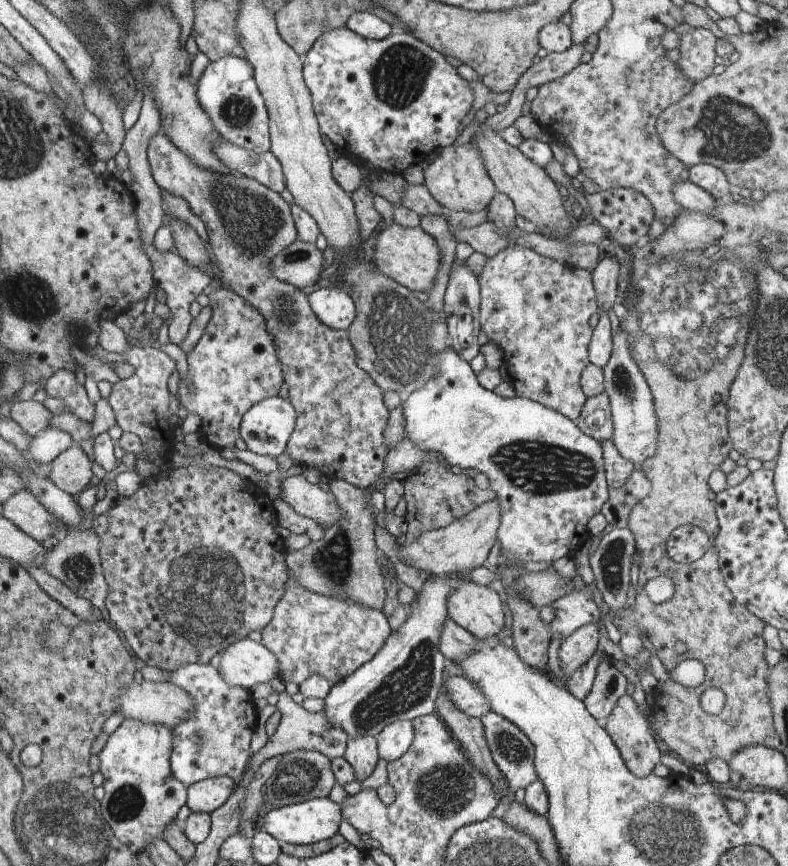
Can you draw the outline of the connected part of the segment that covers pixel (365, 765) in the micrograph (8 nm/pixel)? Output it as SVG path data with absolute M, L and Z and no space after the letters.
M372 736L348 738L348 748L343 758L354 768L356 781L362 783L362 780L373 774L378 763L377 738Z

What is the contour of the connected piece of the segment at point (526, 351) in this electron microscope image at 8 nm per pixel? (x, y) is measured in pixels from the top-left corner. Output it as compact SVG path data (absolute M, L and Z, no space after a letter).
M515 243L498 252L496 256L486 258L477 278L481 292L480 330L490 342L494 342L502 350L503 364L506 364L508 380L511 380L516 390L516 397L560 411L574 422L581 417L588 401L588 396L581 388L581 378L590 364L588 350L592 330L588 326L588 318L596 310L600 310L592 288L592 276L588 270L562 265L533 249Z

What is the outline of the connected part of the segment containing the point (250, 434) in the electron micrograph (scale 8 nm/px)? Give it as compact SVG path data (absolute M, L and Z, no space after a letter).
M280 396L258 402L241 422L240 434L251 452L278 458L296 429L297 411Z

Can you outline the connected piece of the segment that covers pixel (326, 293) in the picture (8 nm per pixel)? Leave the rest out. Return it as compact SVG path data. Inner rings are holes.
M317 288L308 296L318 319L328 327L348 331L357 318L356 300L340 288Z

